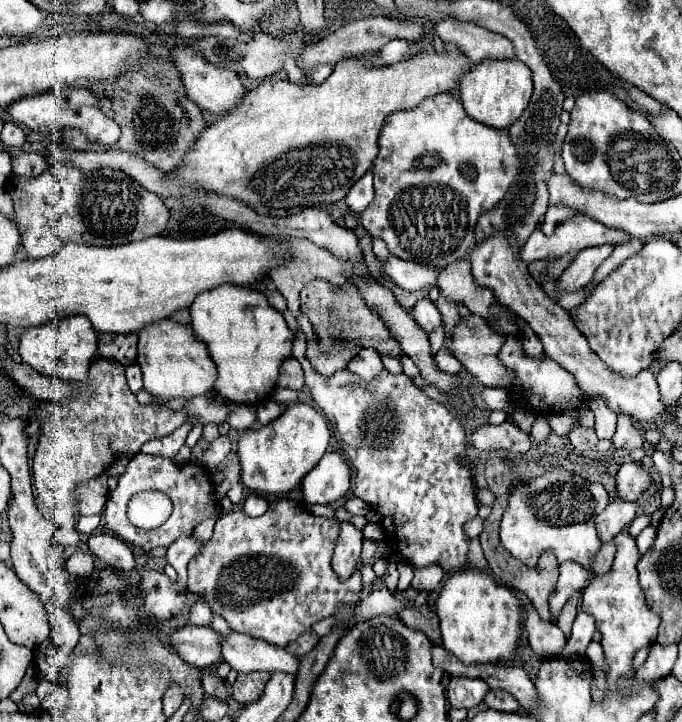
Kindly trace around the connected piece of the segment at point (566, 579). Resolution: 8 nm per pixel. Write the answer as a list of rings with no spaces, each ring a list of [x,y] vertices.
[[[567,561],[567,563],[561,563],[559,567],[559,581],[557,581],[557,587],[555,587],[555,593],[551,595],[551,613],[553,617],[557,619],[561,607],[567,603],[567,599],[575,593],[581,593],[583,587],[585,587],[585,581],[589,579],[589,569],[585,567],[579,567],[579,563],[573,563],[573,561]]]

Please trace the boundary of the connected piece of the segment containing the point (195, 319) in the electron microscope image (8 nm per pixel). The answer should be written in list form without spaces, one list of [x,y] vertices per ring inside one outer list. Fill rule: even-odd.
[[[219,285],[215,289],[209,289],[201,293],[193,305],[191,305],[191,327],[195,335],[207,343],[209,355],[217,365],[217,381],[215,381],[215,393],[231,403],[243,403],[243,405],[259,405],[267,399],[267,395],[275,389],[277,383],[277,371],[281,367],[281,361],[291,355],[291,343],[293,343],[293,331],[287,327],[283,315],[273,309],[267,303],[267,297],[259,291],[251,291],[245,287],[235,285]]]

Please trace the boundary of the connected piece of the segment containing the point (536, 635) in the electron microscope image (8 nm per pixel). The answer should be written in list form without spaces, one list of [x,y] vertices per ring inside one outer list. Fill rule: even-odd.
[[[523,605],[525,615],[525,631],[531,649],[541,657],[553,657],[561,647],[565,647],[567,639],[559,627],[553,623],[545,623],[539,619],[533,605]]]

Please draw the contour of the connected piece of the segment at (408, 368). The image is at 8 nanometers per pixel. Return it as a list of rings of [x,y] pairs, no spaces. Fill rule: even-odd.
[[[401,353],[399,357],[397,357],[403,366],[403,373],[409,376],[410,378],[416,378],[420,376],[420,371],[418,367],[413,363],[410,357],[407,357],[405,353]]]

